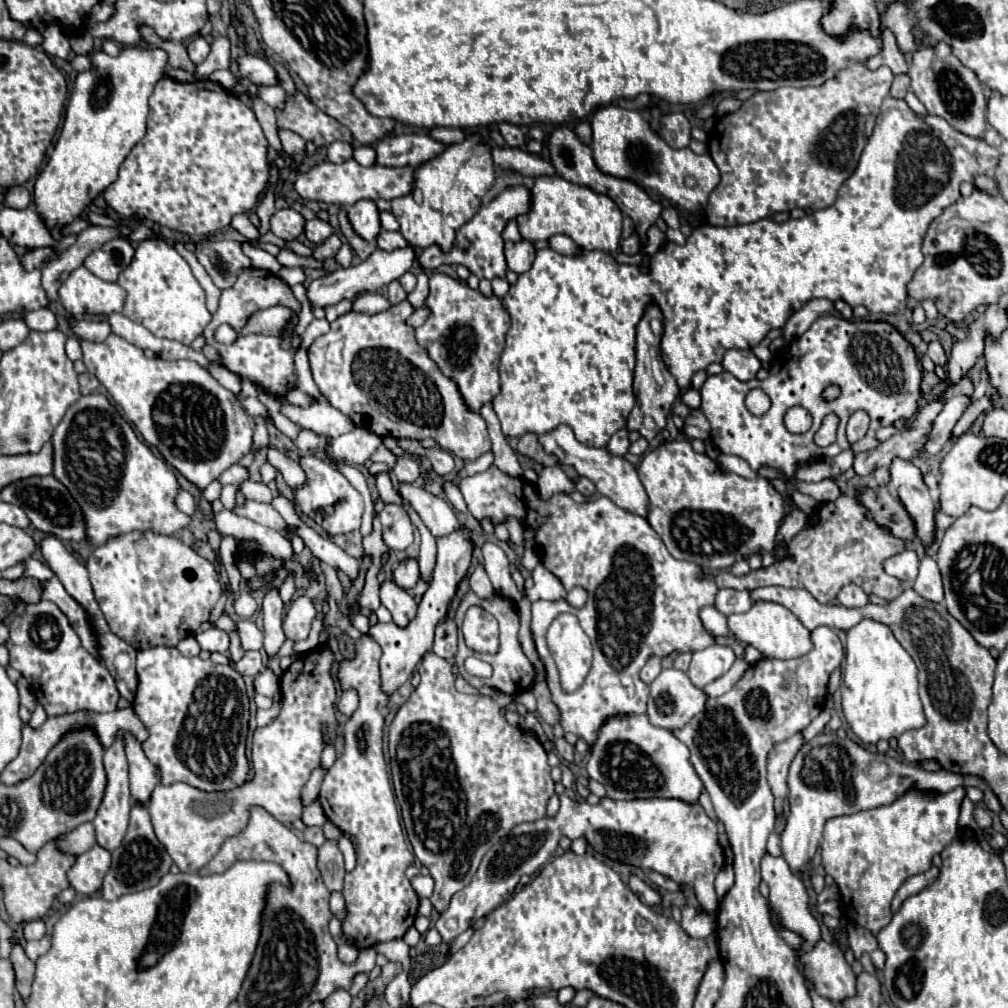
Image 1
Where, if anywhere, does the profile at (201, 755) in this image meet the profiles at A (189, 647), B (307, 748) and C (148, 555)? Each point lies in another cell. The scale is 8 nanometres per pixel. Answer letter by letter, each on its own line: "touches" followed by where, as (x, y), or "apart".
A: touches (184, 654)
B: touches (200, 788)
C: touches (156, 646)

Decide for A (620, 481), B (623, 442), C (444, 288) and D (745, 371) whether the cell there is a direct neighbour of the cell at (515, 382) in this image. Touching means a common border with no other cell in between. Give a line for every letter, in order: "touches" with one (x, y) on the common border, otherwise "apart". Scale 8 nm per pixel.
A: touches (573, 436)
B: touches (613, 434)
C: touches (503, 349)
D: touches (734, 348)

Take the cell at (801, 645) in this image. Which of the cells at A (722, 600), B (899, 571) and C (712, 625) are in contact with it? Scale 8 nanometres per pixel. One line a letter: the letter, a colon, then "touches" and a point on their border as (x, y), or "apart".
A: touches (741, 612)
B: apart
C: touches (727, 624)

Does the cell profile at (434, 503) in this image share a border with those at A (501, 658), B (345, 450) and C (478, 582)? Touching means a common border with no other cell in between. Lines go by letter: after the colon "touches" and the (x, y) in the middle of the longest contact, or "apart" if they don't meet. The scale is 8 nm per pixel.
A: apart
B: apart
C: apart

